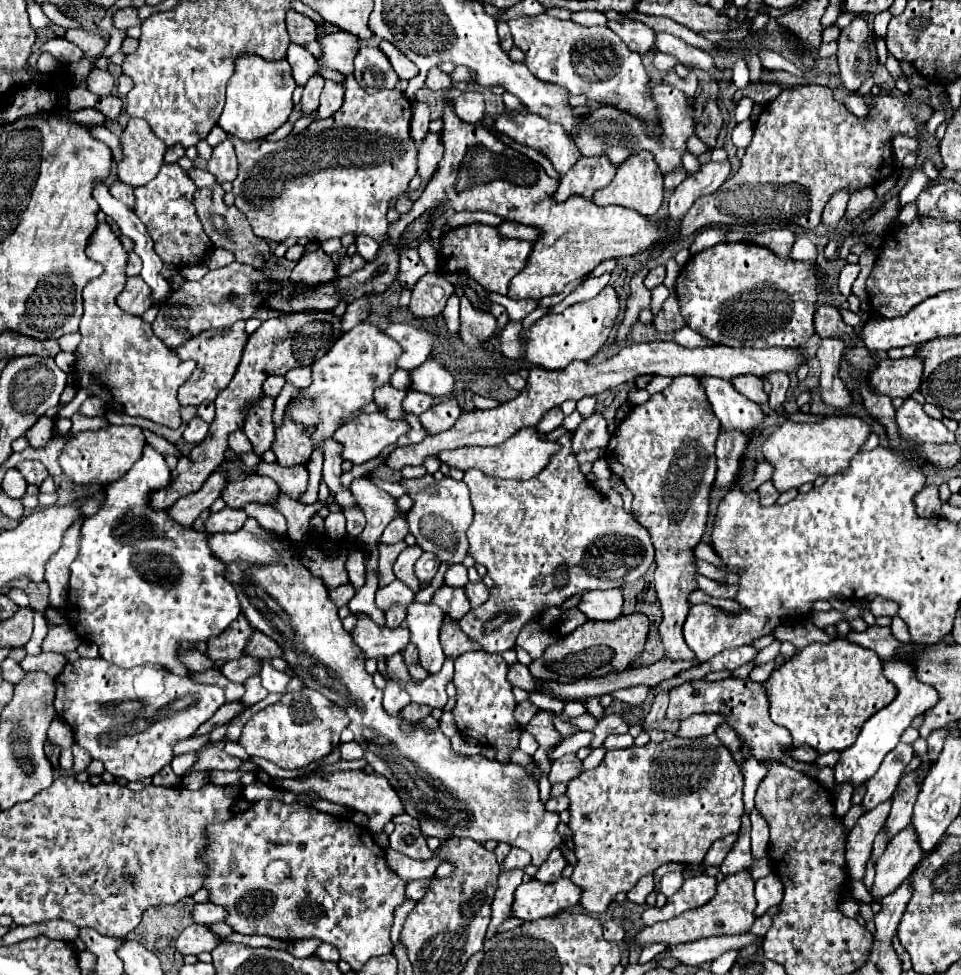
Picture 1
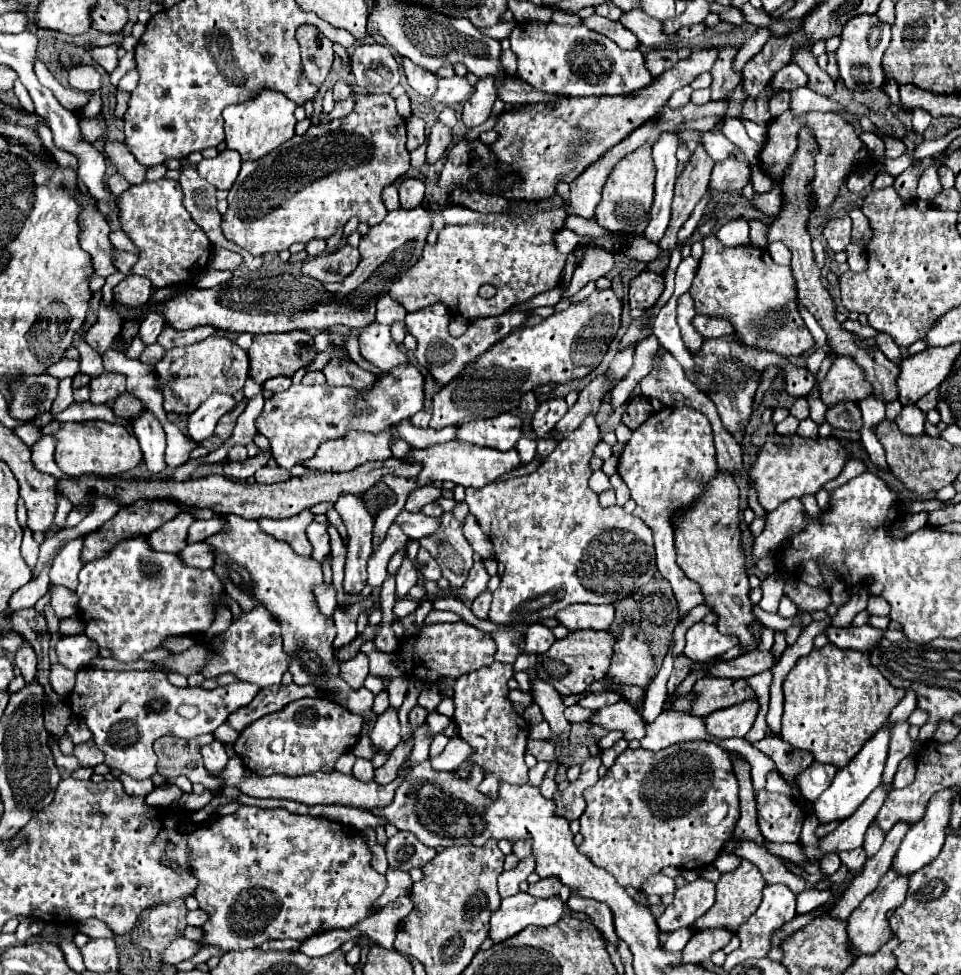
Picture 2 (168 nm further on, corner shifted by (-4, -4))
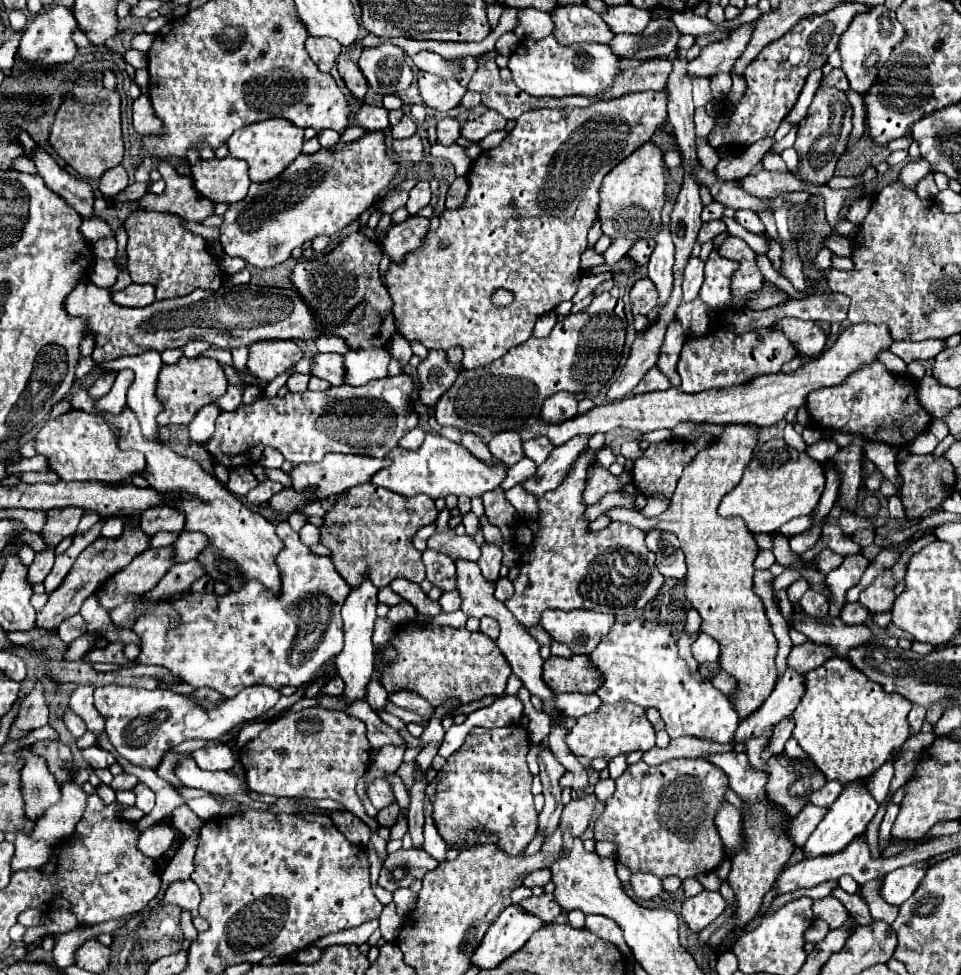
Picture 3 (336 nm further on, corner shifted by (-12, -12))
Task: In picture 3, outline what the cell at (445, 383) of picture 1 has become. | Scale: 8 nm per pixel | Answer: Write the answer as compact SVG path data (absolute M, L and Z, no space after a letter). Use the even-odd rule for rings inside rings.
M398 374L364 386L342 384L324 392L288 392L284 398L260 396L252 404L240 404L234 412L222 410L216 432L202 446L212 454L212 464L228 470L256 464L266 448L276 448L292 464L320 462L328 452L386 458L398 440L418 426L418 414L408 406L412 390L410 376Z

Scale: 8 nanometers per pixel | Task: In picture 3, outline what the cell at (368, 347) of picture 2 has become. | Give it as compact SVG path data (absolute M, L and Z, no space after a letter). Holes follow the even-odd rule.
M368 348L368 350L350 350L344 354L344 384L362 386L372 380L386 376L386 366L390 364L390 352L386 348Z

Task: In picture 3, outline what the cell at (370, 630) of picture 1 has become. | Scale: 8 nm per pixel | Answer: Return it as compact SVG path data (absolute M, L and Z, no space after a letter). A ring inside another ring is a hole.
M334 676L332 680L328 680L328 682L326 682L326 686L320 690L320 694L340 696L340 690L344 690L344 682L340 682L340 676Z

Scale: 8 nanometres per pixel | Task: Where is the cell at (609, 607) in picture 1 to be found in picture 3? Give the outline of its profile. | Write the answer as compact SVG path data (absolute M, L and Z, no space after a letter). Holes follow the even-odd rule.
M546 610L540 618L540 626L552 636L552 640L568 644L574 654L590 654L600 638L612 628L612 614L600 614L590 610Z

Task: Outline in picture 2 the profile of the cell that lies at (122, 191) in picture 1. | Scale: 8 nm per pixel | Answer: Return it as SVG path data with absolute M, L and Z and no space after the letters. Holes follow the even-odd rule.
M114 174L114 176L108 178L108 188L110 188L110 192L118 198L122 192L126 192L126 190L130 188L130 184L128 184L120 174Z

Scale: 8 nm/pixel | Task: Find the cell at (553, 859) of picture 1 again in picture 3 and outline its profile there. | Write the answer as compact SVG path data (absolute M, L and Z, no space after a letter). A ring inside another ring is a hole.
M554 894L532 896L532 898L524 900L524 902L520 902L518 906L522 906L528 914L538 916L538 918L540 918L542 922L546 922L546 924L554 922L554 920L558 918L558 914L562 912L562 910L560 910L560 904L558 904L556 898L554 898Z

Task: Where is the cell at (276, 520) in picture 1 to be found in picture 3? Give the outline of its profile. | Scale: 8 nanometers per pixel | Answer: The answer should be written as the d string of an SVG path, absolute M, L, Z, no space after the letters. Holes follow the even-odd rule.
M278 522L276 534L284 542L282 552L276 558L282 576L282 590L274 594L264 584L250 580L236 592L226 592L224 596L216 592L192 592L188 590L180 600L174 602L174 610L178 614L178 626L170 626L168 616L146 614L136 620L132 626L134 634L140 638L140 654L138 664L154 664L166 668L170 674L180 678L182 682L202 688L208 686L224 698L234 698L242 688L264 684L274 690L284 686L302 686L316 678L318 670L334 658L342 650L342 618L340 608L350 592L350 586L336 574L332 560L328 556L314 556L310 554L308 546L304 546L298 534L290 528L290 524Z

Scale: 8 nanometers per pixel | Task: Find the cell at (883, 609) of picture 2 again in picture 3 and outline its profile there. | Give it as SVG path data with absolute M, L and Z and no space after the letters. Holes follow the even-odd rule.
M884 570L880 576L874 578L874 582L860 592L860 602L872 612L872 614L880 614L880 612L888 612L894 604L894 588L896 588L896 580L892 576L890 570Z

